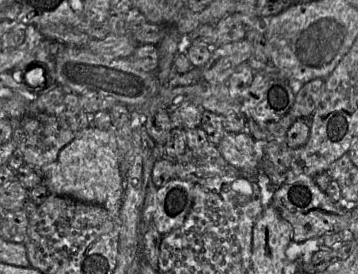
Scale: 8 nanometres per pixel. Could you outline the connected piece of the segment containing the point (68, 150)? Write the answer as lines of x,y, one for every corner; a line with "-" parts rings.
88,126
63,147
57,160
44,171
43,183
51,194
70,197
104,207
118,222
124,197
124,178
120,171
119,149
114,133

